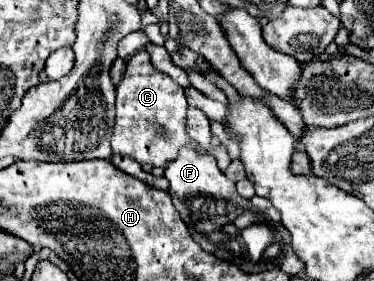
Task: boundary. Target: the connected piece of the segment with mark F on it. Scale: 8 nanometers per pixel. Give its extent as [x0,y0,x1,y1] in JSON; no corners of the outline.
[163,144,249,208]

